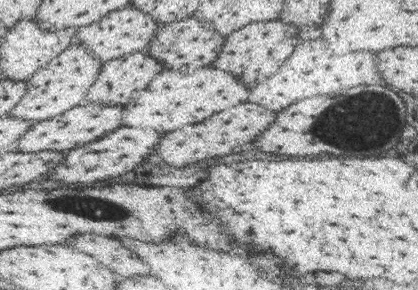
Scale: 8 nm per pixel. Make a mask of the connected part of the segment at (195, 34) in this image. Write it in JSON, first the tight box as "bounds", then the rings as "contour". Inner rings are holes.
{"bounds":[149,18,225,68],"contour":[[[187,18],[173,26],[171,24],[161,26],[157,30],[155,42],[151,42],[149,54],[161,58],[161,62],[167,68],[199,68],[199,66],[207,66],[209,62],[213,62],[217,54],[221,52],[223,44],[225,44],[225,38],[221,38],[219,32],[215,32],[203,22],[197,22],[195,18]]]}

